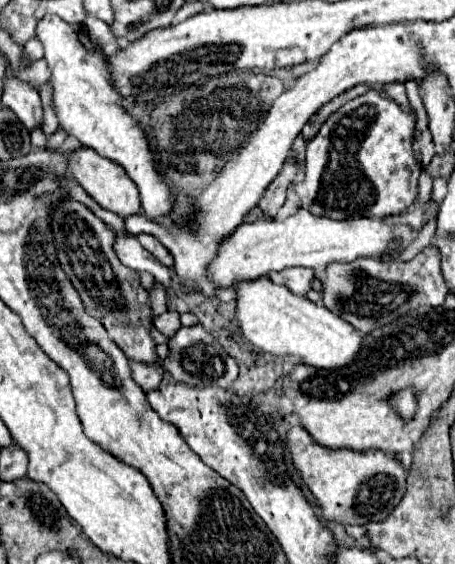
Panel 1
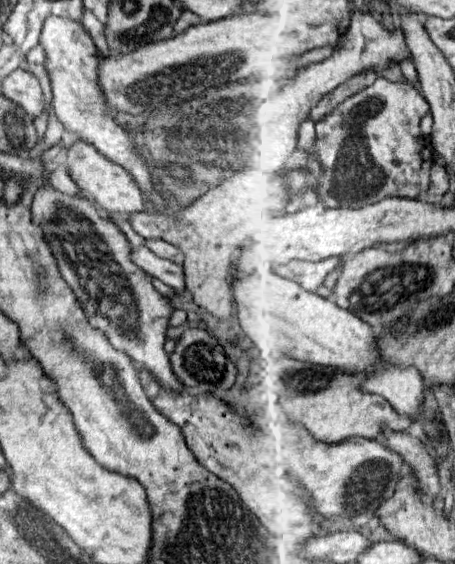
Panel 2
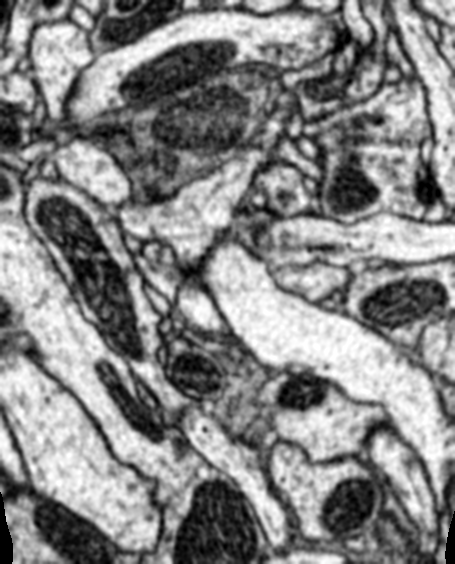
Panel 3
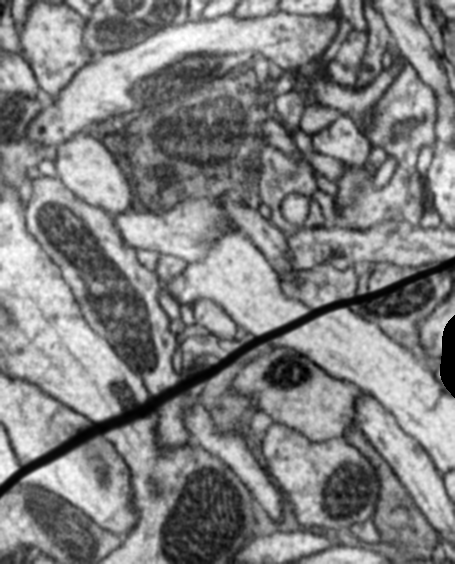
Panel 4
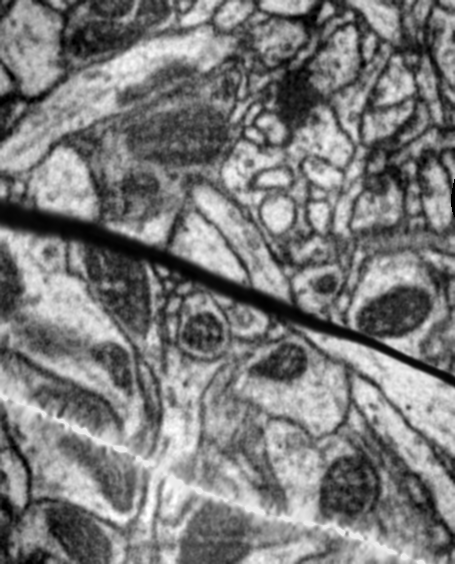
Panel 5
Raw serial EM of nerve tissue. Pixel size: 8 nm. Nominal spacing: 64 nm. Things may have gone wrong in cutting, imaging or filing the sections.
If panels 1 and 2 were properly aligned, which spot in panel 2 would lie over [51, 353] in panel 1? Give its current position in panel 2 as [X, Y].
[49, 366]

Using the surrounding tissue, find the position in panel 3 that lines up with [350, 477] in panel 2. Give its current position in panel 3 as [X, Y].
[340, 496]

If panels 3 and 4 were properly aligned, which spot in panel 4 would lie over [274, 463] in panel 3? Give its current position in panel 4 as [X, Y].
[271, 444]

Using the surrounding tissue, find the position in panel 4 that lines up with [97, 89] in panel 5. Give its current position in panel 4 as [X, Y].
[113, 81]

